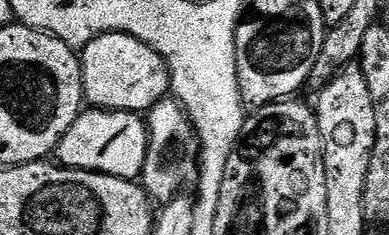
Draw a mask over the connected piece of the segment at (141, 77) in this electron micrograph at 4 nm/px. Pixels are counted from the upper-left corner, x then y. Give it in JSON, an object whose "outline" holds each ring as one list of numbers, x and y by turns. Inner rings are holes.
{"outline":[[112,31,100,35,80,52,83,73,84,102,90,108,103,111,148,112,170,94,169,67,151,45,130,35]]}

